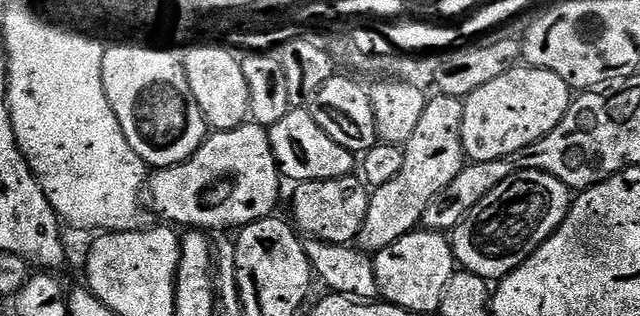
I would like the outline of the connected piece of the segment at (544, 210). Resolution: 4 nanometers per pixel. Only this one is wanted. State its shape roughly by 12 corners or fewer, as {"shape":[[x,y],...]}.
{"shape":[[519,171],[451,232],[463,270],[521,267],[568,216],[569,187]]}

